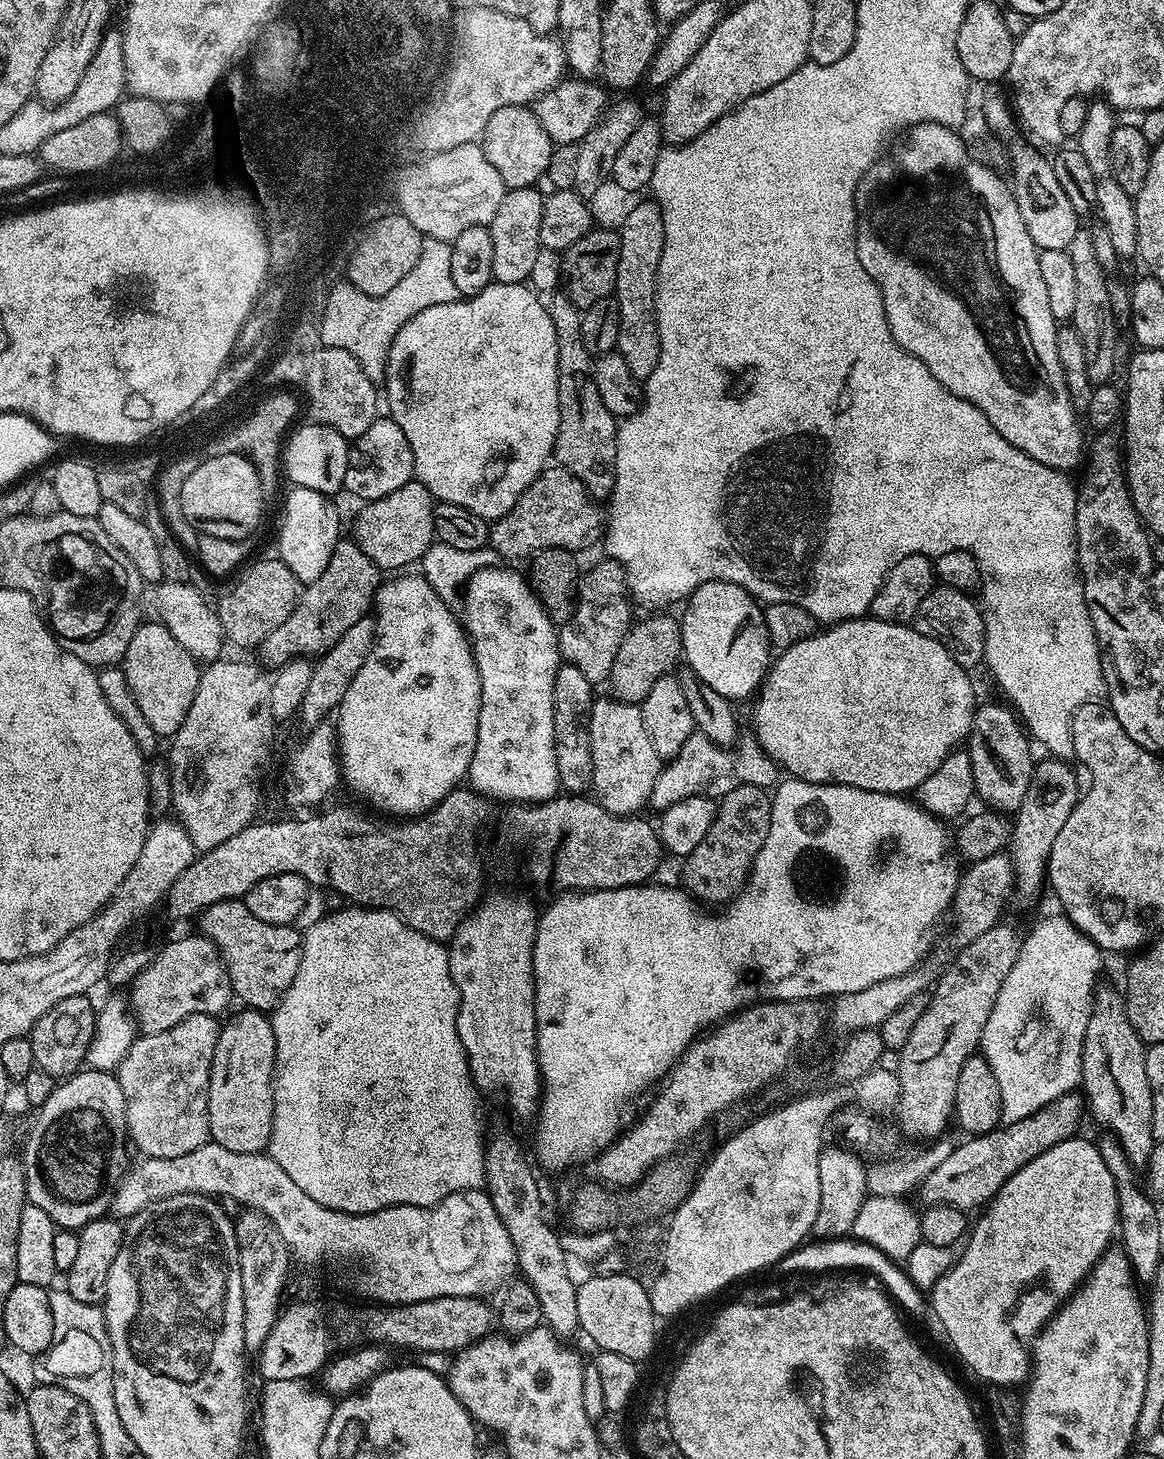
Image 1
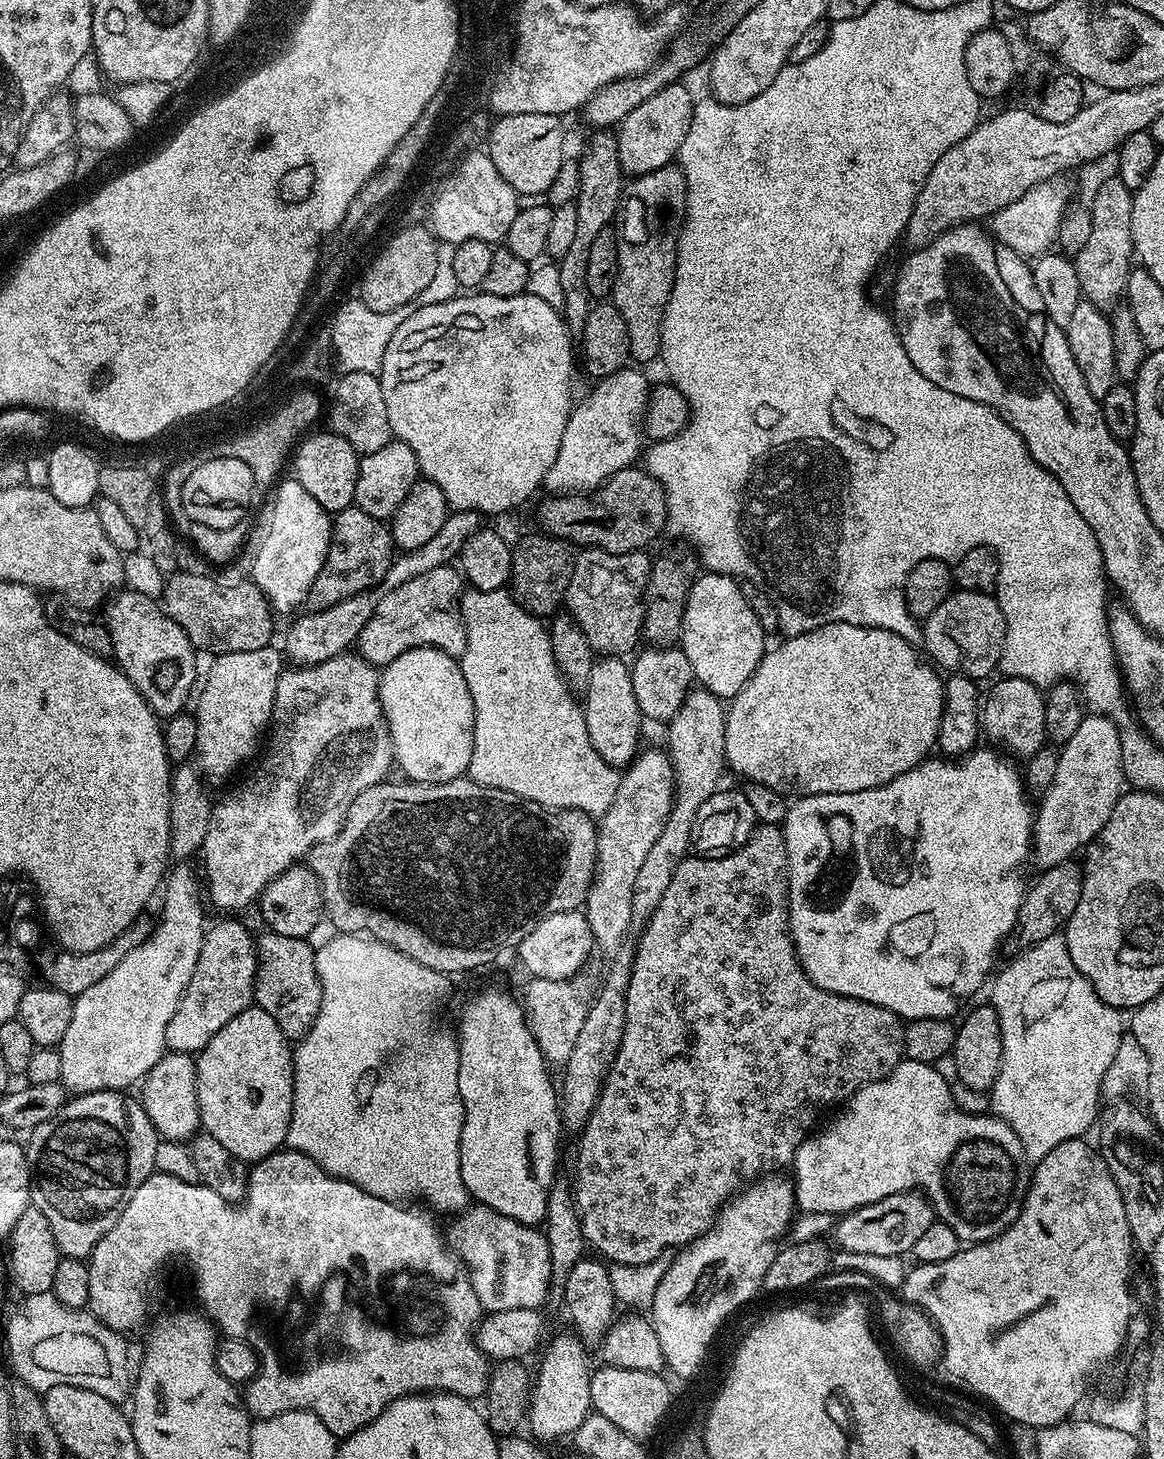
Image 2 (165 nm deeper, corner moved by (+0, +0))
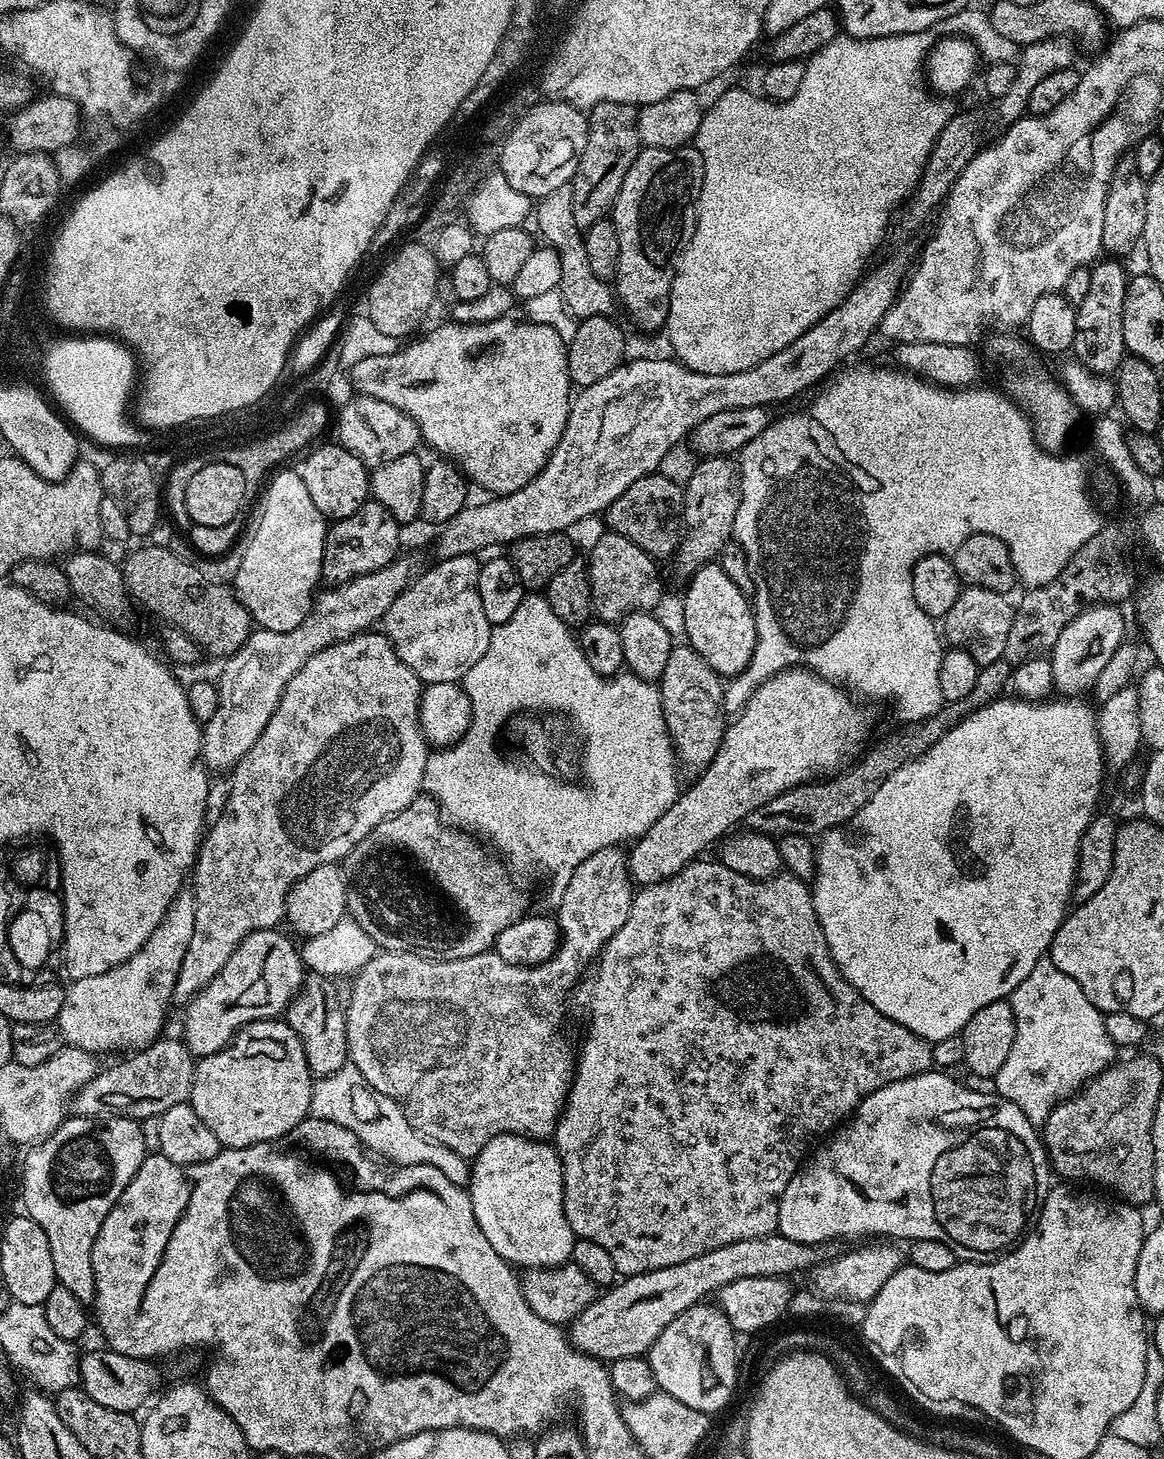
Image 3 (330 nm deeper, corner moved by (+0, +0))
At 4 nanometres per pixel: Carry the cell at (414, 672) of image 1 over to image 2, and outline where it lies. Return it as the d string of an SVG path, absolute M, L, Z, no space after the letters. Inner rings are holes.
M437 648L406 650L394 662L383 665L380 672L380 705L392 735L392 755L397 769L405 772L409 781L418 784L441 784L461 779L476 752L474 746L474 702L462 678L459 659Z

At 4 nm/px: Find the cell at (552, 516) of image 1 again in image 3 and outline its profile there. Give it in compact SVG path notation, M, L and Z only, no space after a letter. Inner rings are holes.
M653 474L638 478L634 486L625 490L612 503L608 511L603 513L607 531L622 534L622 538L630 538L634 546L642 546L646 554L650 554L657 562L675 557L676 548L680 544L682 535L682 521L684 518L684 490L675 484L668 476Z

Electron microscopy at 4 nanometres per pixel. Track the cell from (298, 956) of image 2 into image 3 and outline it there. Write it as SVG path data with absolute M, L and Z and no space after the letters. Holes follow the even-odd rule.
M305 975L304 986L300 989L300 993L289 1002L286 1013L290 1030L294 1030L294 1034L298 1034L298 1038L304 1047L308 1068L312 1071L313 1077L316 1078L334 1074L338 1069L345 1067L349 1063L348 1043L346 1042L346 1018L344 1017L346 1008L342 1003L342 996L336 993L336 988L332 984L335 983L327 976Z

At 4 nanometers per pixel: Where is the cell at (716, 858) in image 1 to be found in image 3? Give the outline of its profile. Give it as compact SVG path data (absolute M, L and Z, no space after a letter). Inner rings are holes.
M704 859L693 860L685 868L678 870L678 874L674 874L662 882L643 885L633 895L630 914L626 918L626 922L608 939L606 946L596 957L594 967L591 969L592 977L588 980L588 993L584 996L584 1004L588 1007L588 1033L585 1034L584 1041L580 1044L580 1052L578 1048L578 1055L574 1060L572 1087L568 1090L568 1099L564 1102L564 1110L554 1129L554 1147L556 1153L560 1155L564 1175L566 1222L570 1222L570 1230L578 1238L589 1239L590 1242L596 1242L602 1246L603 1250L610 1254L610 1259L621 1277L637 1276L650 1270L662 1270L662 1266L678 1266L678 1262L698 1258L698 1254L706 1254L710 1250L714 1250L718 1246L726 1246L730 1242L742 1242L746 1238L773 1235L778 1229L780 1199L790 1178L794 1178L802 1161L809 1155L808 1144L815 1145L821 1138L827 1137L837 1125L847 1120L855 1112L857 1106L874 1090L878 1090L890 1082L898 1082L902 1078L917 1076L933 1067L932 1044L911 1032L907 1024L894 1022L894 1018L886 1018L886 1014L874 1010L874 1006L870 1006L870 1002L866 1002L862 998L862 994L858 994L858 990L854 990L854 986L850 986L848 979L840 973L830 954L830 946L826 946L826 934L822 934L822 926L818 922L818 914L814 910L812 889L805 881L799 880L797 876L792 876L787 870L771 876L769 880L751 880L749 876L738 874L715 859L712 859L713 861Z

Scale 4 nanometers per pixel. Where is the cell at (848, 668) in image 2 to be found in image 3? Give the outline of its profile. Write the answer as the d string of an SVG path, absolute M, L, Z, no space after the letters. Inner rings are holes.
M786 668L784 671L771 676L766 682L762 682L758 686L758 690L754 690L750 694L750 698L744 703L743 708L735 713L733 720L736 721L734 721L733 724L731 721L731 723L725 727L724 737L720 743L718 754L714 754L714 758L708 763L708 767L697 775L700 777L698 777L689 788L687 785L687 787L681 791L680 795L677 796L676 801L670 806L670 810L666 810L666 814L662 814L662 818L658 818L658 822L654 822L650 826L650 830L646 830L642 833L635 843L631 845L631 848L633 847L632 853L629 851L626 856L629 877L631 877L637 885L643 886L646 884L657 884L666 878L670 878L674 874L678 874L678 870L685 868L686 865L692 863L693 860L697 859L697 857L703 853L700 852L703 848L710 847L712 843L715 845L721 838L727 837L729 833L733 831L731 828L734 827L739 820L740 823L747 821L751 812L758 810L758 806L770 802L779 792L788 792L791 788L796 788L802 783L827 777L829 774L843 769L845 765L849 763L847 760L850 759L851 756L854 756L853 758L859 757L861 755L860 747L868 740L868 716L855 702L857 703L841 685L834 684L831 680L824 680L818 673L809 672L807 668Z

